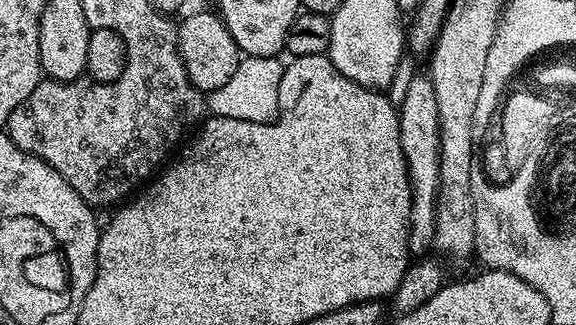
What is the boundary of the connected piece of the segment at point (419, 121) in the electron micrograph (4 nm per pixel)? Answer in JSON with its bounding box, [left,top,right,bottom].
[399,73,440,257]

